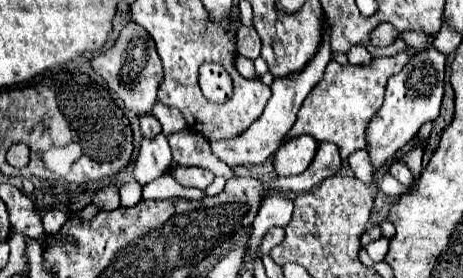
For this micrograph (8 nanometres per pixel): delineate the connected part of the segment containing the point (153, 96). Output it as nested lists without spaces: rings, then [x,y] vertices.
[[[129,21],[121,29],[119,39],[113,43],[113,47],[95,55],[91,59],[91,65],[105,79],[105,83],[113,89],[113,93],[121,99],[121,103],[129,111],[143,115],[153,109],[157,101],[159,81],[163,81],[163,67],[161,67],[161,59],[155,49],[155,41],[141,25],[137,25],[135,21]]]

